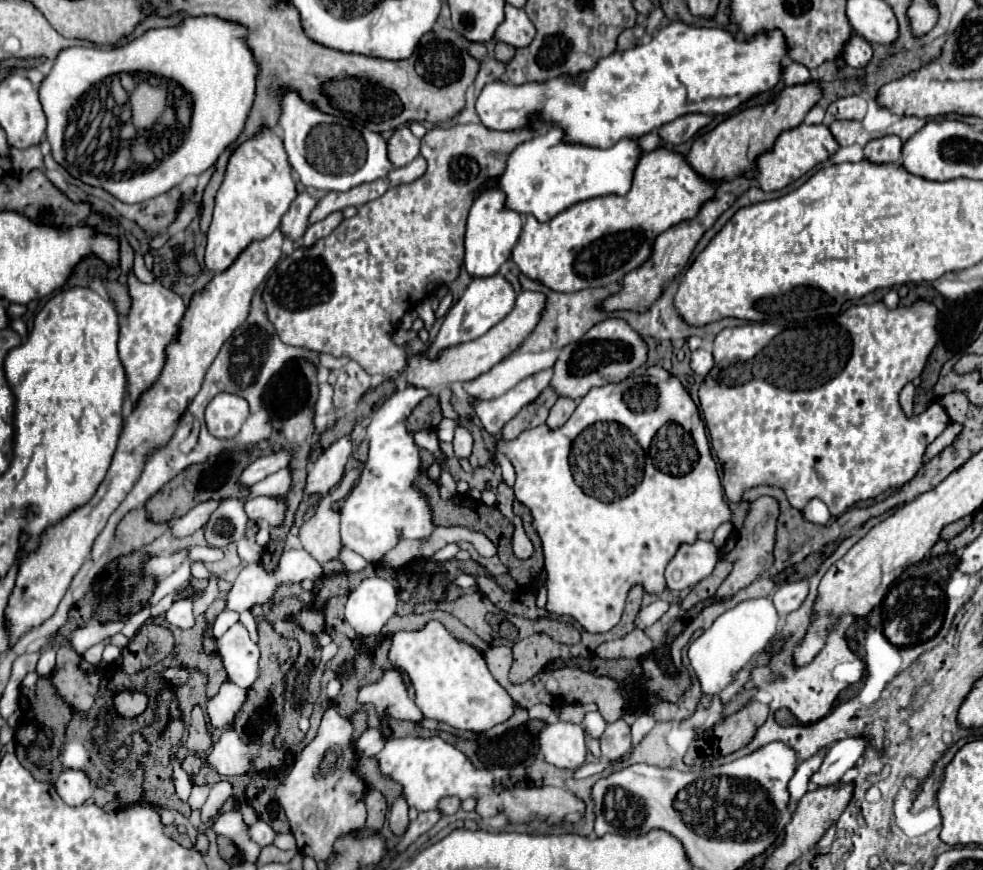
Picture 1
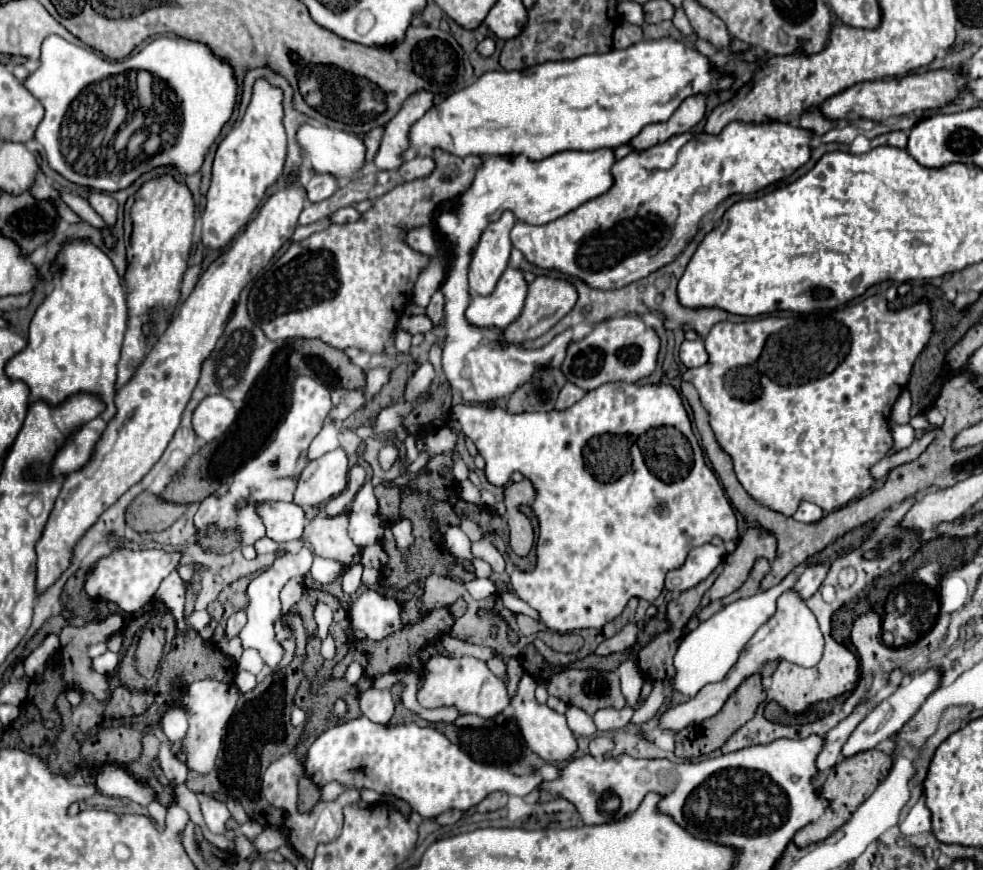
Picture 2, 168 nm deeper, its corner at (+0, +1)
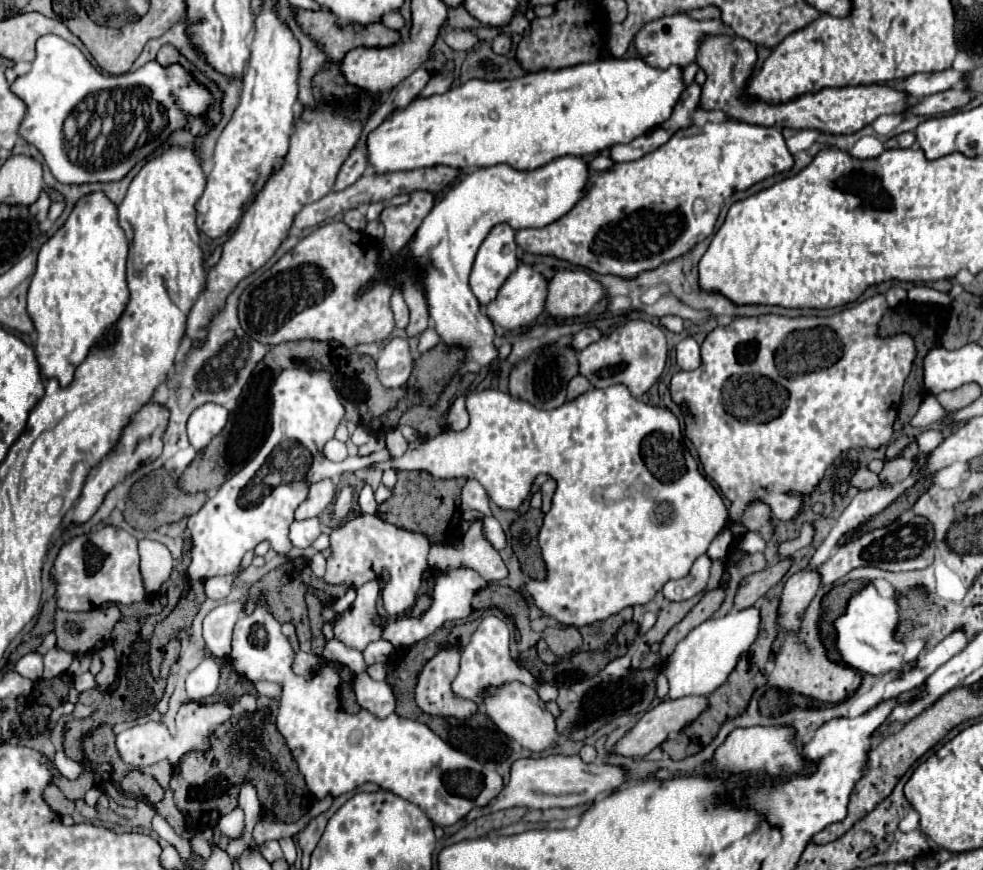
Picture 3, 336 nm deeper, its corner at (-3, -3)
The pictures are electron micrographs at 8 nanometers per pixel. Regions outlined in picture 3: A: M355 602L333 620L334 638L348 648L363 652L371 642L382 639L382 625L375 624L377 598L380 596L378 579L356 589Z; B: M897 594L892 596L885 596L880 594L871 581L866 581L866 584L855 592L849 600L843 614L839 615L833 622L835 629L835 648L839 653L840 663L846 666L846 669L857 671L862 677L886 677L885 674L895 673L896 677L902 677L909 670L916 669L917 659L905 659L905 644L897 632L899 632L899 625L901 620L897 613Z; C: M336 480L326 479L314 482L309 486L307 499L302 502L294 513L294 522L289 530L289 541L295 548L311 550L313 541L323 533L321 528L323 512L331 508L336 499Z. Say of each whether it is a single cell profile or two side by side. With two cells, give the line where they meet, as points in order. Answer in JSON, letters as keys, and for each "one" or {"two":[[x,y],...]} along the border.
{"A":"one","B":"one","C":{"two":[[321,518],[315,516],[294,521]]}}

